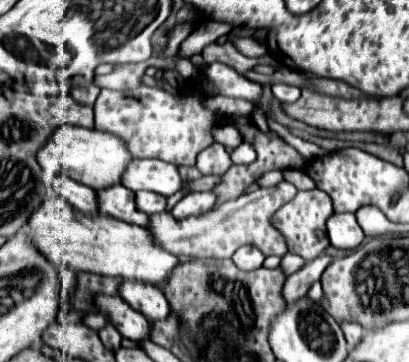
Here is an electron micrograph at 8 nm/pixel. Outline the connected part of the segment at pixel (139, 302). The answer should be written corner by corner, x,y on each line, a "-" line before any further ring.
124,280
120,286
120,298
152,322
166,320
170,314
170,304
164,292
160,288
152,288
150,284

